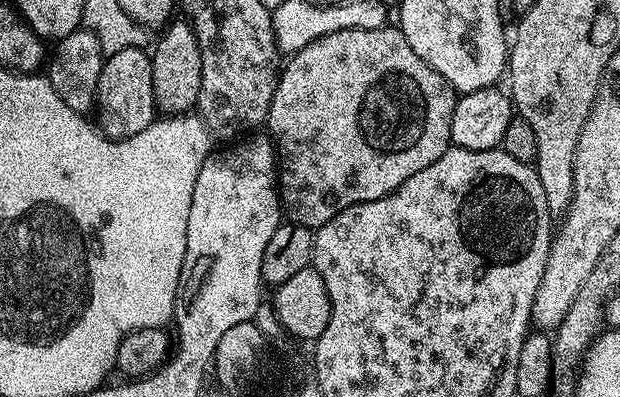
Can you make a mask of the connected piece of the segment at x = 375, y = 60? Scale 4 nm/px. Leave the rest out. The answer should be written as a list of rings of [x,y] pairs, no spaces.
[[[386,27],[375,31],[363,31],[362,29],[348,29],[347,31],[335,31],[307,43],[307,47],[298,49],[296,53],[284,62],[280,70],[275,95],[271,99],[269,108],[269,120],[267,122],[267,133],[273,142],[275,150],[275,169],[279,174],[279,196],[284,212],[288,220],[295,225],[302,225],[311,230],[318,230],[326,225],[335,214],[351,207],[355,203],[363,203],[371,199],[379,199],[391,191],[395,191],[415,171],[423,171],[423,167],[431,167],[439,155],[443,155],[451,148],[451,115],[455,115],[455,103],[458,92],[452,85],[439,75],[415,51],[411,51],[411,43],[401,33],[400,28]]]

